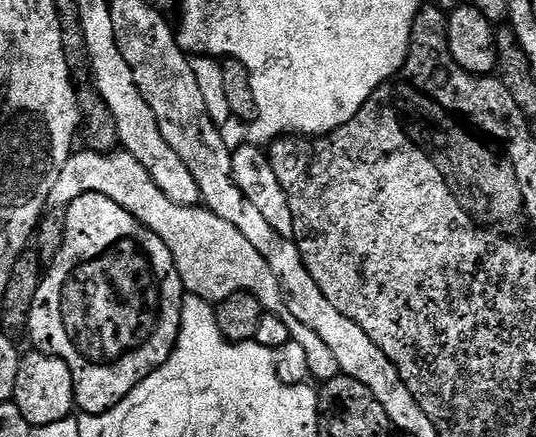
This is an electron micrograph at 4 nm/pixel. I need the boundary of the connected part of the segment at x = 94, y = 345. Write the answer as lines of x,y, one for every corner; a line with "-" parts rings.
96,195
80,197
65,209
65,222
66,242
63,243
63,249
59,251
53,265
48,266
47,272
42,276
39,291
35,291
35,303
31,303
27,337
33,340
32,348
36,352
58,357
63,359
63,363
67,363
73,376
76,408
81,413
100,415
115,408
140,381
147,379
147,375
151,375
160,365
167,363
173,348
177,345
177,337
181,334
181,304
185,302
187,294
179,279
179,271
175,267
171,251
167,251
163,239
159,239
159,235
155,235
145,225
138,223
127,210
119,207
119,203

